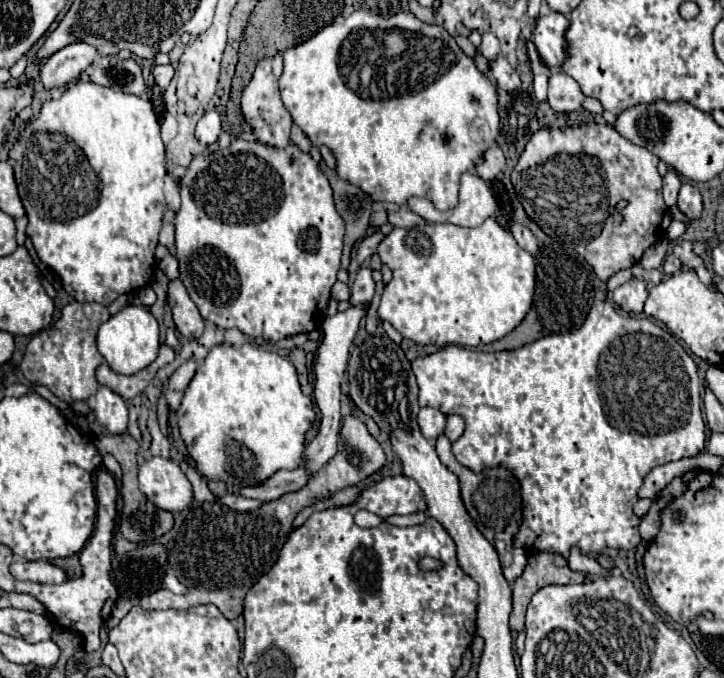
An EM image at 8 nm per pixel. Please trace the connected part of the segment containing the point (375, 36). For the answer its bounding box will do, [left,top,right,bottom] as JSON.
[280,9,500,209]

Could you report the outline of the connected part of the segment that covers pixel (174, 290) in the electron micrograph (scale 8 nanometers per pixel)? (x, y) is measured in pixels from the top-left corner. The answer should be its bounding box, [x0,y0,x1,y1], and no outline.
[168,279,204,339]

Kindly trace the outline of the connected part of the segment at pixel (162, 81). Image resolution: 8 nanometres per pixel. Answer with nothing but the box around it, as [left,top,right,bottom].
[152,65,174,90]

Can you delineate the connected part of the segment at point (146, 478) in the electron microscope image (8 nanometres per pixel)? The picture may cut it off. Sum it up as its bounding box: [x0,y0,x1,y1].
[140,457,192,511]

